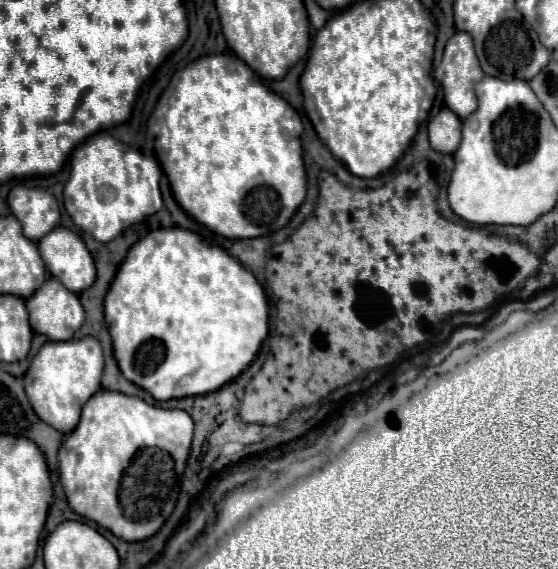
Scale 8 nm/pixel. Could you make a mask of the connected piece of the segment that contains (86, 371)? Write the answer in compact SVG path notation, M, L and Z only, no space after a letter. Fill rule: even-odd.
M93 336L67 342L45 342L23 378L27 398L35 414L63 434L73 432L73 428L79 424L85 402L101 390L103 368L103 348Z

